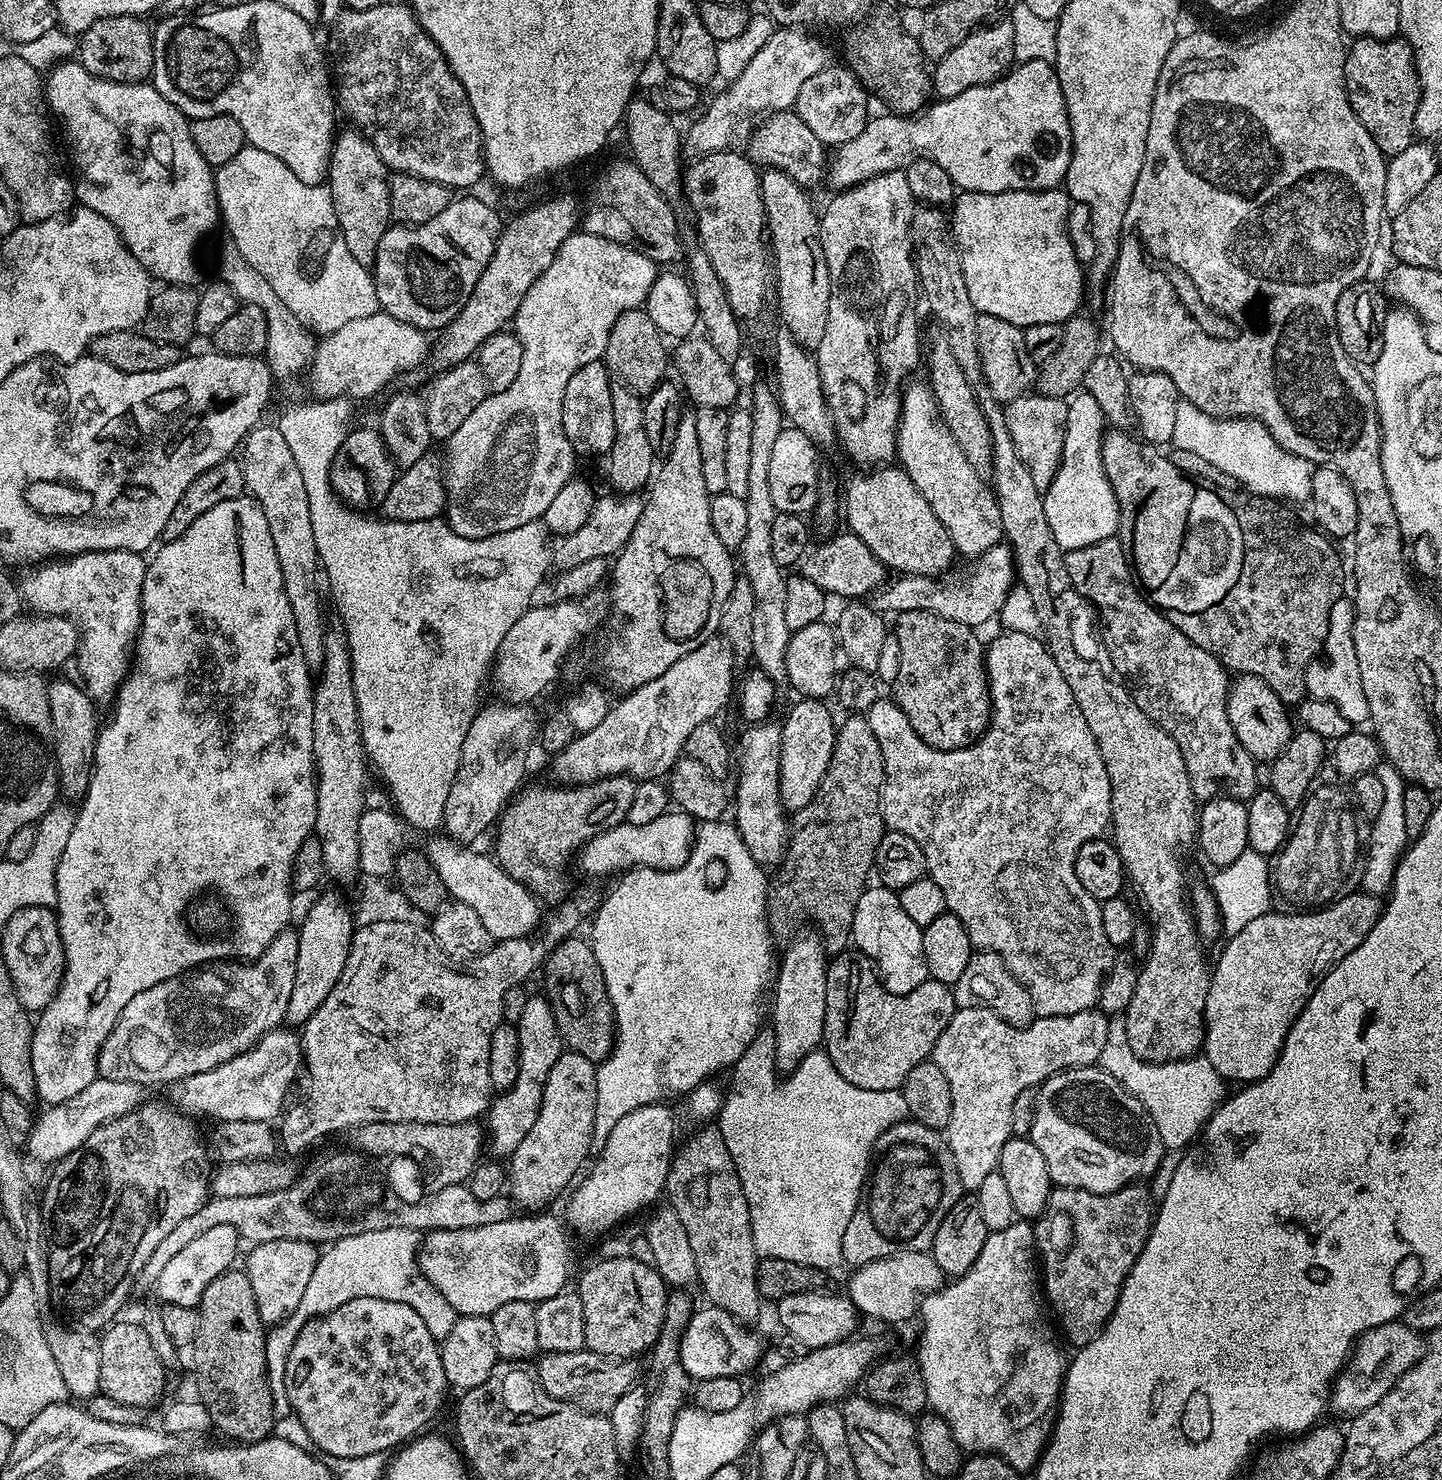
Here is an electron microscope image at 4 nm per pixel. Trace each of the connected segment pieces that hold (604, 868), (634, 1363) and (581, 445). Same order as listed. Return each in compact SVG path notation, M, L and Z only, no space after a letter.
M679 810L664 812L660 817L645 825L632 825L627 822L619 824L602 834L598 834L594 838L584 841L578 853L580 868L588 875L588 878L596 878L592 876L606 876L610 872L623 874L638 867L657 868L658 870L680 868L688 861L688 855L692 852L692 842L696 838L696 825L697 821L693 820L687 812L681 812Z
M587 1350L570 1354L546 1352L535 1361L534 1371L540 1380L542 1390L546 1390L546 1394L572 1404L583 1412L608 1414L611 1413L614 1402L622 1398L622 1394L637 1387L639 1380L636 1379L639 1376L641 1379L642 1364L636 1358L600 1356L597 1352Z
M603 360L586 362L582 370L576 371L566 382L566 395L562 398L562 430L576 451L577 457L607 457L610 446L614 446L614 409L610 402L613 377Z

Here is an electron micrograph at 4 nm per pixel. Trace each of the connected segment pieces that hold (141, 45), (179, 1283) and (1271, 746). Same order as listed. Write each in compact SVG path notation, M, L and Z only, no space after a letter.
M111 16L94 22L94 26L79 33L80 56L78 63L90 74L106 78L110 82L138 84L152 75L154 50L152 49L153 29L149 21L138 16Z
M213 1226L211 1230L206 1230L206 1234L191 1240L162 1269L162 1275L158 1278L154 1289L155 1295L160 1295L164 1304L197 1307L202 1298L202 1290L206 1290L206 1286L210 1286L210 1282L214 1282L218 1274L222 1274L237 1263L236 1255L239 1254L240 1247L242 1241L234 1226Z
M1237 675L1228 686L1228 717L1230 726L1242 742L1245 750L1252 755L1252 759L1257 762L1271 762L1276 759L1276 755L1283 750L1290 742L1294 725L1288 717L1289 709L1278 698L1266 682L1257 676Z

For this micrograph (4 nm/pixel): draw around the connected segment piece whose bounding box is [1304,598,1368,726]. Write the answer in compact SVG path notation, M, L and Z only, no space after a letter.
M1341 598L1334 602L1330 610L1330 626L1326 630L1324 644L1320 655L1312 659L1306 674L1305 693L1313 700L1334 702L1338 710L1353 726L1360 726L1368 720L1368 703L1366 693L1362 690L1362 674L1358 674L1358 654L1354 654L1354 618L1356 605L1351 599Z

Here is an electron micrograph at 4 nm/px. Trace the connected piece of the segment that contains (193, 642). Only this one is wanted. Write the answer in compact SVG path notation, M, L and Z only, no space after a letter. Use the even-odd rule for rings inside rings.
M245 494L238 498L230 498L230 502L218 502L218 506L213 506L202 514L174 542L169 544L161 543L155 549L156 557L147 561L144 570L144 581L142 582L142 594L140 595L140 630L136 633L134 645L134 655L130 661L127 676L121 682L120 688L116 692L114 707L111 709L112 717L108 721L103 721L102 727L96 734L96 749L94 750L94 766L92 767L92 777L90 786L84 799L79 801L78 811L76 812L76 825L74 830L70 830L70 838L66 842L66 850L62 850L62 858L56 867L56 903L54 911L56 914L56 925L62 938L62 950L64 951L64 977L60 982L60 988L54 994L50 1003L43 1005L39 1009L40 1017L37 1015L34 1020L32 1030L32 1061L34 1062L34 1086L36 1087L37 1097L45 1105L64 1104L74 1094L86 1090L90 1082L98 1079L96 1067L98 1066L98 1054L102 1048L102 1042L114 1030L114 1022L126 1010L126 1002L134 998L134 994L142 994L142 990L150 990L150 986L158 986L158 982L166 982L166 978L182 976L186 972L193 971L203 965L213 962L224 962L229 958L239 957L241 961L247 962L255 960L267 950L270 942L282 931L289 927L288 919L292 916L292 863L296 861L298 850L304 845L305 840L313 835L316 827L316 790L314 787L314 777L316 774L316 763L314 762L314 702L312 693L314 691L314 676L310 671L308 663L302 654L302 646L298 646L298 630L294 630L294 614L290 614L290 602L286 602L286 586L282 586L282 566L278 566L278 553L274 551L274 538L270 538L270 526L266 522L266 514L262 514L262 506L253 500L251 495ZM216 891L218 895L224 896L228 903L228 908L232 911L232 916L236 919L236 933L232 940L199 940L196 936L188 933L188 924L184 921L184 911L188 908L188 903L195 896L200 896L203 892Z

